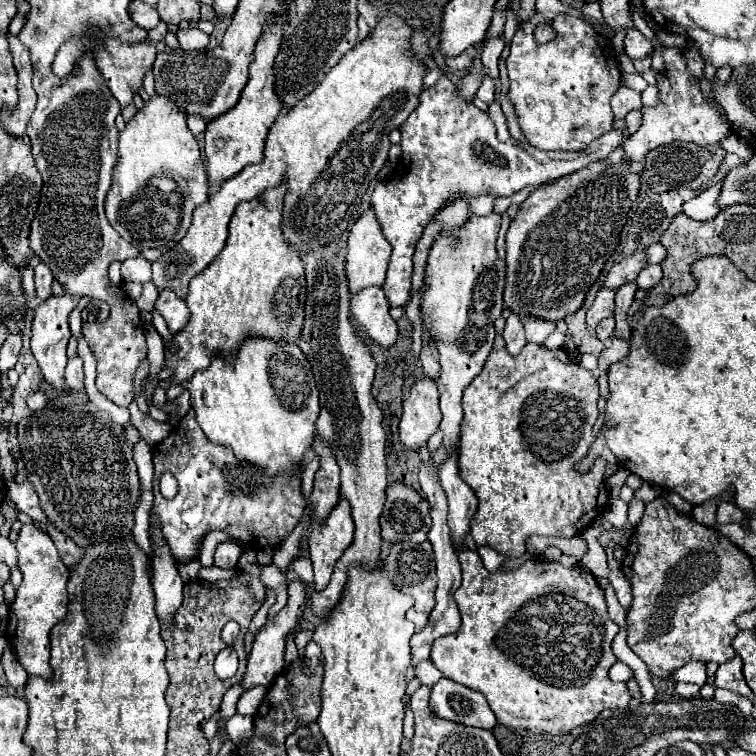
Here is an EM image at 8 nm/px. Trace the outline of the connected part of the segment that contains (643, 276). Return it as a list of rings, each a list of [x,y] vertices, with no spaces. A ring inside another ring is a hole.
[[[650,264],[650,266],[646,266],[642,272],[640,272],[640,276],[638,276],[638,288],[642,288],[642,290],[650,290],[650,288],[654,288],[656,284],[660,284],[660,280],[662,280],[662,270],[660,270],[660,266],[656,266],[656,264]]]

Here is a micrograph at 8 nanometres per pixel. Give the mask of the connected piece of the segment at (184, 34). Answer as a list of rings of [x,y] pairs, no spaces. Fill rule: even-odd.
[[[180,28],[176,30],[176,38],[178,38],[180,50],[188,50],[188,52],[202,50],[210,40],[210,36],[200,32],[198,28]]]

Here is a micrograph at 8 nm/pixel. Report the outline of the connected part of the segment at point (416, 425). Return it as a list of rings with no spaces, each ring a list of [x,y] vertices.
[[[428,376],[416,378],[412,384],[400,420],[400,440],[406,448],[418,450],[438,430],[442,420],[438,396],[438,384]]]

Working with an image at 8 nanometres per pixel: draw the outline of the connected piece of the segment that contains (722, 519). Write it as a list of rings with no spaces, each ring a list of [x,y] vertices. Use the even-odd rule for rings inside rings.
[[[722,502],[718,506],[718,512],[716,512],[716,518],[720,524],[728,524],[728,522],[740,522],[740,508],[730,504],[730,502]]]

